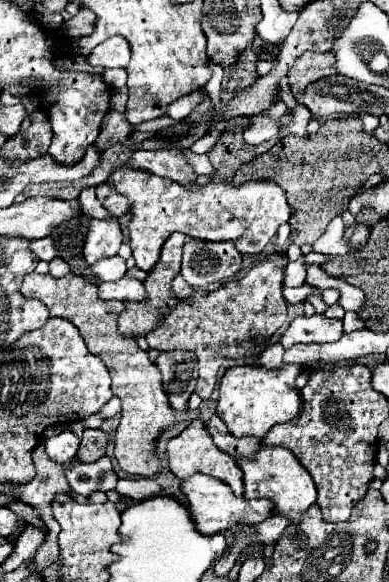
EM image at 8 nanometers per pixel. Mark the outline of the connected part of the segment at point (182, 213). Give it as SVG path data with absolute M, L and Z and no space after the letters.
M124 165L110 175L110 183L132 201L132 219L128 225L132 239L130 247L136 267L146 273L156 267L162 245L174 231L204 241L240 241L236 243L240 253L262 253L268 241L276 235L278 227L292 215L282 189L276 183L266 181L250 181L242 187L234 187L226 181L210 181L190 191L166 177L150 175Z

